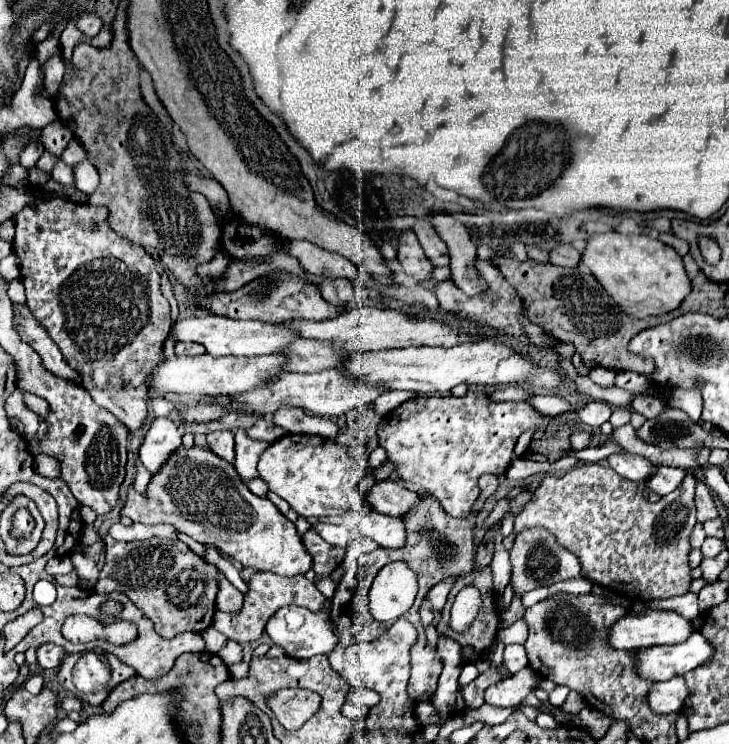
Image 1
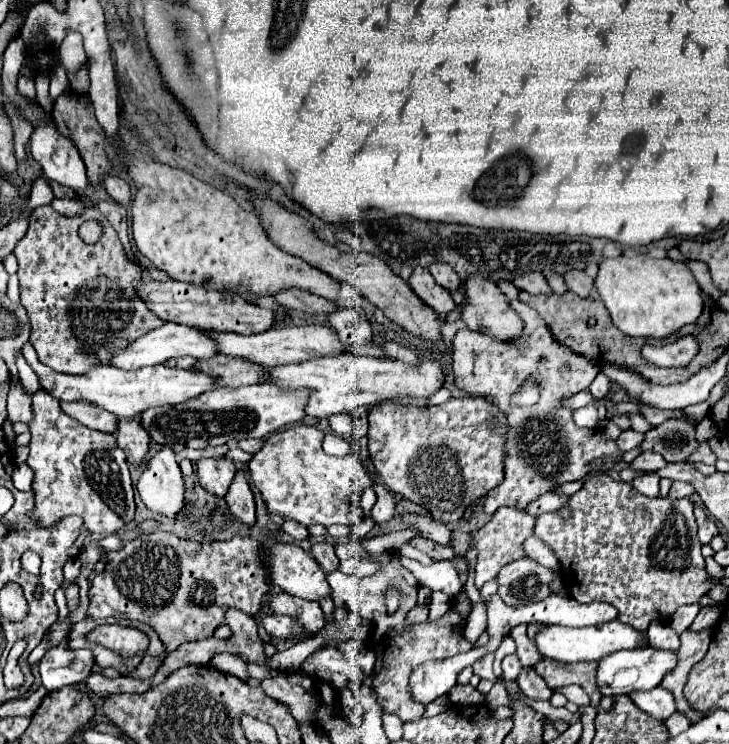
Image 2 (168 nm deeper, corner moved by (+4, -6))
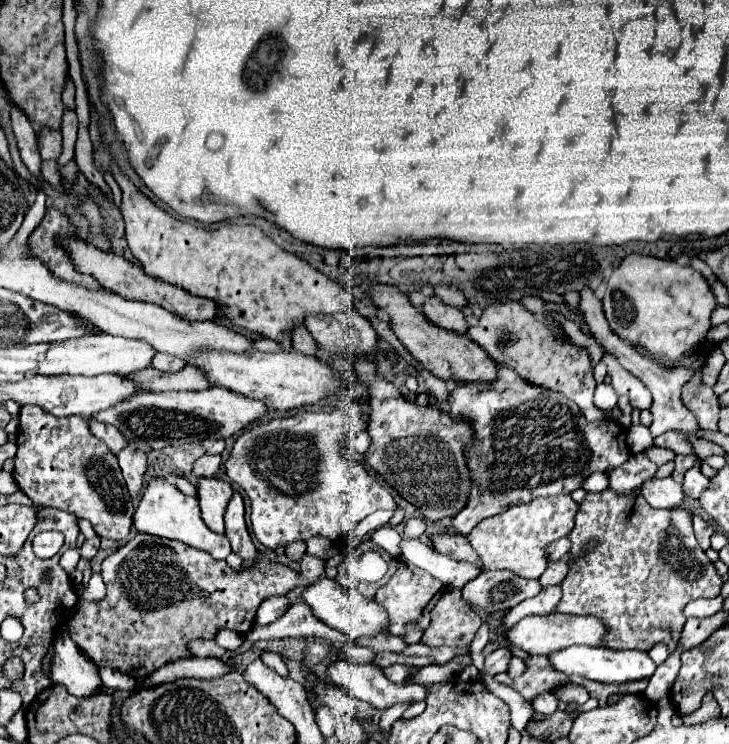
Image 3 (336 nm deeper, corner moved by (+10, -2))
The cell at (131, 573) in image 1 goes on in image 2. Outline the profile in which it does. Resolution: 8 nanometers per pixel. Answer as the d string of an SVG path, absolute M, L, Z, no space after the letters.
M156 530L130 540L122 550L106 552L106 568L92 580L88 618L130 618L146 622L166 648L161 656L145 655L130 677L154 676L165 656L184 642L202 640L226 622L226 610L236 608L256 616L270 598L270 578L264 562L264 544L254 536L236 536L224 542L196 542Z

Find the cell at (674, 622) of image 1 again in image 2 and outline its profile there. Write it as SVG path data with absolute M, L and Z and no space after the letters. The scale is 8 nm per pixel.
M618 620L600 624L600 626L586 626L586 628L564 628L564 626L544 626L536 634L536 648L540 654L552 660L560 660L564 664L582 662L582 660L600 660L602 656L618 650L632 650L638 648L640 632L634 630L628 624L622 624Z

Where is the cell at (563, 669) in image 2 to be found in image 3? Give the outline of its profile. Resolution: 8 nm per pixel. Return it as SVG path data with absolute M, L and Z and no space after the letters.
M562 684L562 686L558 686L556 690L554 690L554 696L558 698L558 700L562 700L562 702L576 702L576 704L584 704L588 698L590 698L590 694L588 694L588 690L584 688L584 686L580 686L580 684Z

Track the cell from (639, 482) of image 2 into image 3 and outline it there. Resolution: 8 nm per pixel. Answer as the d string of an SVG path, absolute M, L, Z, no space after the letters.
M672 478L646 480L640 486L640 492L652 508L676 508L676 506L680 506L680 502L684 498L682 486L678 482L674 482Z

